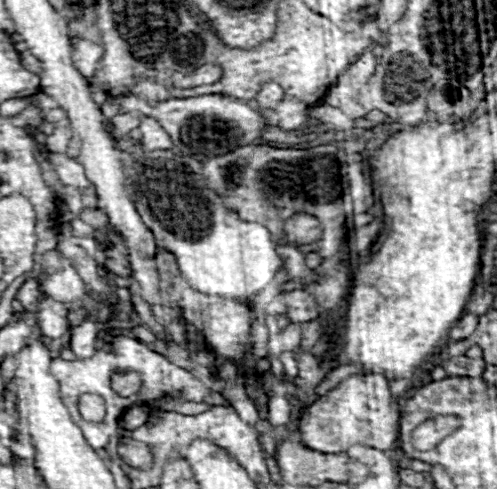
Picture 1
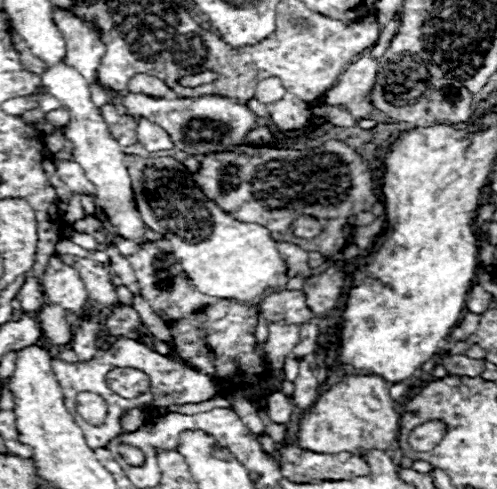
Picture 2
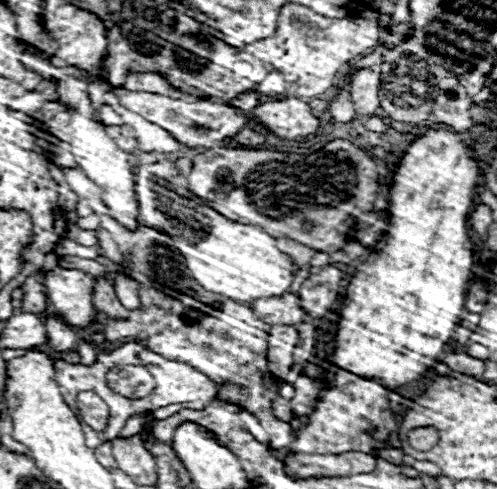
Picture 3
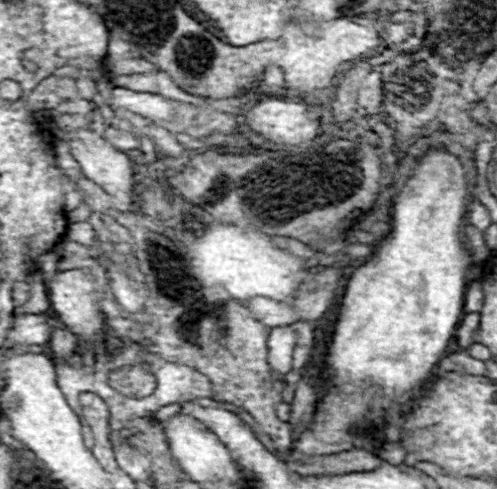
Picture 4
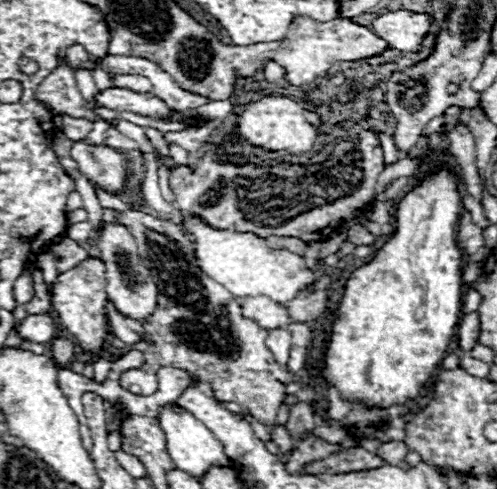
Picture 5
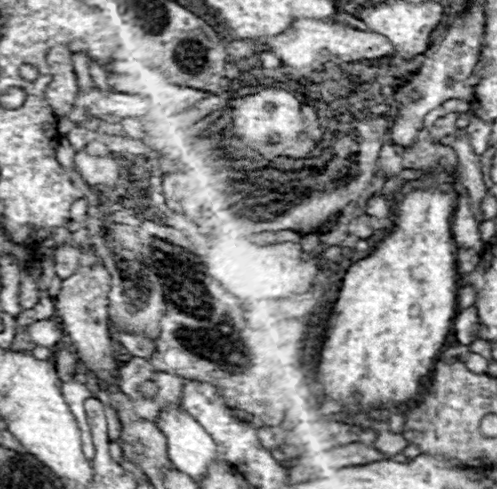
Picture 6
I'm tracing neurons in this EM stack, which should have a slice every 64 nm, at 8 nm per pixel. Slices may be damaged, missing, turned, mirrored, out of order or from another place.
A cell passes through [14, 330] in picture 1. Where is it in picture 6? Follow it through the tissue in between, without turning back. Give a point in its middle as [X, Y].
[45, 333]

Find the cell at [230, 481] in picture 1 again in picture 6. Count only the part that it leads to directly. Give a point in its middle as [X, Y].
[189, 446]

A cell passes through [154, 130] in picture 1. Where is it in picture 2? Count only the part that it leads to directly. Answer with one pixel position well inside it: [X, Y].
[153, 138]

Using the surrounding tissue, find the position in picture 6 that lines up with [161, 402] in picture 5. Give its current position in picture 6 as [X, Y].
[164, 408]

